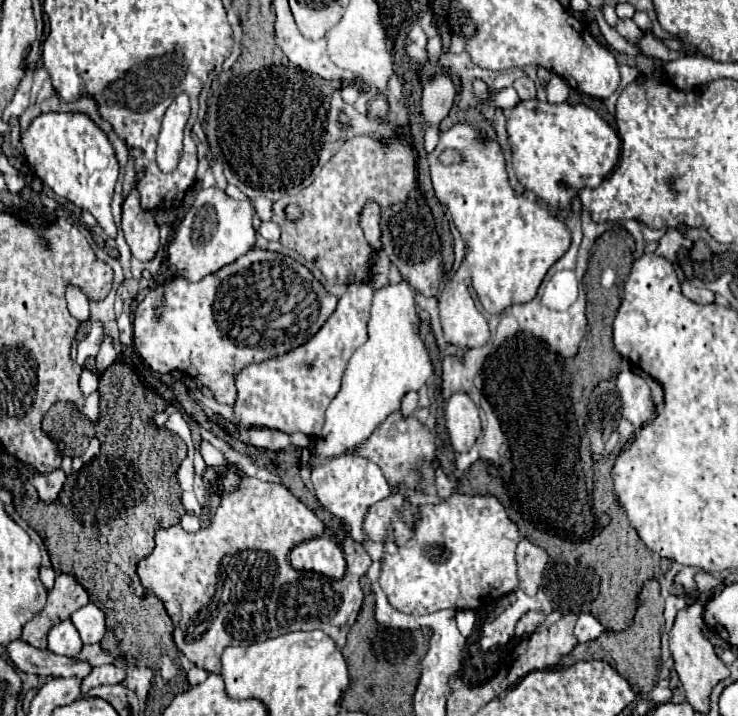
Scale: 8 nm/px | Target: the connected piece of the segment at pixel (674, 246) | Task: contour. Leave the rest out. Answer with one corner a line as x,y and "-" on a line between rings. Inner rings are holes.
667,230
667,234
659,240
659,248
655,254
665,260
677,260
677,250
683,244
687,244
687,240
679,230

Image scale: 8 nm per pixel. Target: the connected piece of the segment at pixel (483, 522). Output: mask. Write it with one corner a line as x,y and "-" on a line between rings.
453,494
441,504
417,506
403,512
403,520
411,520
413,512
421,514
413,538
405,546
385,542
383,564
381,564
381,588
389,598
389,604
403,614
429,614
443,608
455,611
475,610
496,602
497,598
517,590
517,562
515,548
521,542
517,526
509,520
503,504
495,496
465,496

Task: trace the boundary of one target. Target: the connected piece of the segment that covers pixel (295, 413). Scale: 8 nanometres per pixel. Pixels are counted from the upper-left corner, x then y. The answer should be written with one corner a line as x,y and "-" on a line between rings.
349,284
337,310
307,344
239,370
235,376
237,400
233,404
239,428
273,428
285,434
303,432
317,436
325,424
325,410
341,388
341,378
351,354
367,340
371,300
373,288
369,284

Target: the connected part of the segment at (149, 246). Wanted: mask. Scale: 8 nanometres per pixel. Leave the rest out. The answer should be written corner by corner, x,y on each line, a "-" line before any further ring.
139,170
135,174
133,188
123,202
123,218
121,218
121,230
131,248
131,254
141,262
151,260
159,248
159,228
155,224
155,218
151,212
143,210
139,204
139,192
135,184
143,176
145,176
145,170

